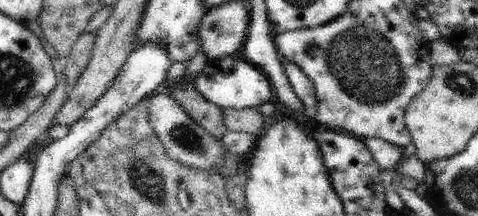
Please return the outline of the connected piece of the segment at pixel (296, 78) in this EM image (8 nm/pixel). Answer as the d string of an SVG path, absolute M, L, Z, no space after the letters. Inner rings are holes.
M285 61L282 65L293 92L303 105L303 114L305 114L306 119L316 119L317 93L315 85L305 76L305 73L301 72L301 69L295 63Z

